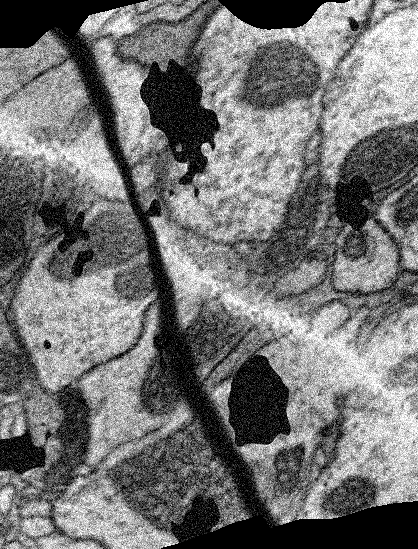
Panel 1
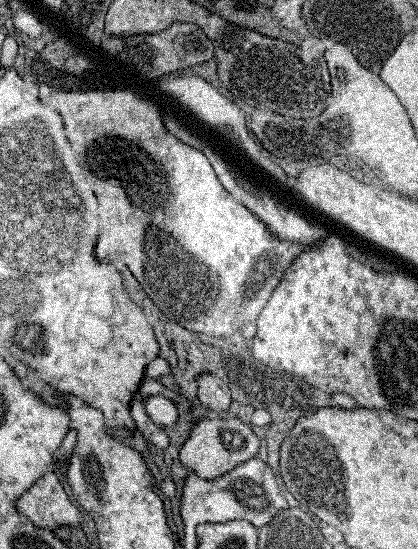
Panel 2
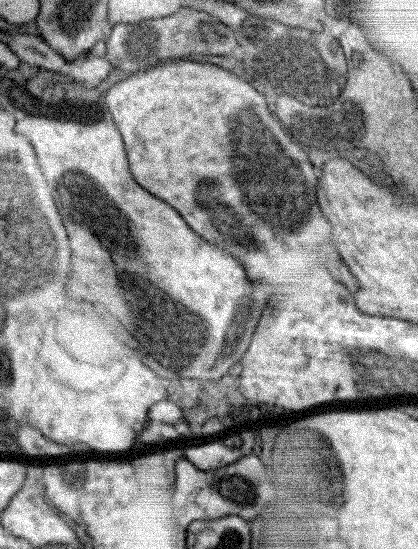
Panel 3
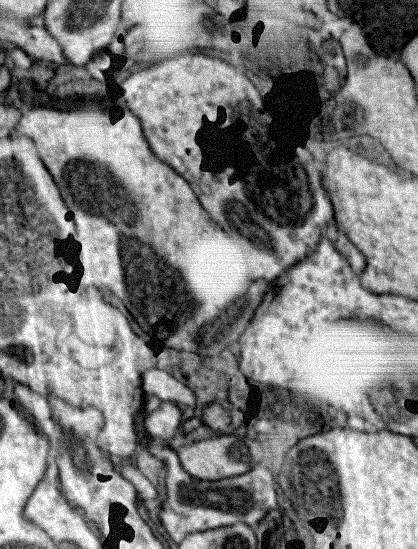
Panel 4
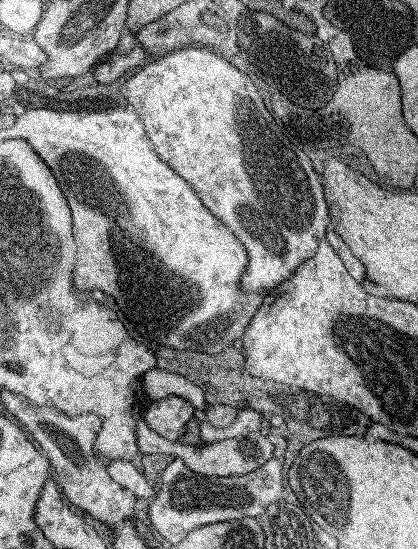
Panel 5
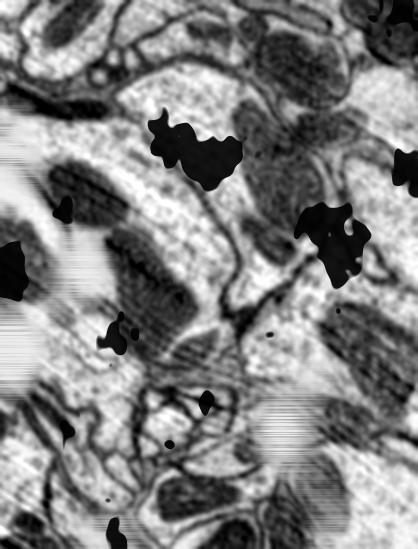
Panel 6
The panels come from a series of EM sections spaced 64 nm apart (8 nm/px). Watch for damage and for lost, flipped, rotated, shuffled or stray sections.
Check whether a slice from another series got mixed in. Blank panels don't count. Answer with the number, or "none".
none

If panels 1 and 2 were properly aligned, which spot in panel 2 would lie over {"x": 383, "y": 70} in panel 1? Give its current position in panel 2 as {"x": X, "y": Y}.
{"x": 408, "y": 470}

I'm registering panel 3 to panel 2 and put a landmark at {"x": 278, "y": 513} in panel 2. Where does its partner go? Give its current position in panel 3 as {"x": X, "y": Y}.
{"x": 269, "y": 509}

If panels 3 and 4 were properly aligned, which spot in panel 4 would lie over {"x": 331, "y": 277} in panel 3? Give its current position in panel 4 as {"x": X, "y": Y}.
{"x": 333, "y": 257}

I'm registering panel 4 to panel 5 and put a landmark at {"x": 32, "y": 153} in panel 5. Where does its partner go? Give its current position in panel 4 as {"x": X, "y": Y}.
{"x": 31, "y": 164}

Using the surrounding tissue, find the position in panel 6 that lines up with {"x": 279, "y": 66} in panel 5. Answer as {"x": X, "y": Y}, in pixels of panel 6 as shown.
{"x": 286, "y": 65}

